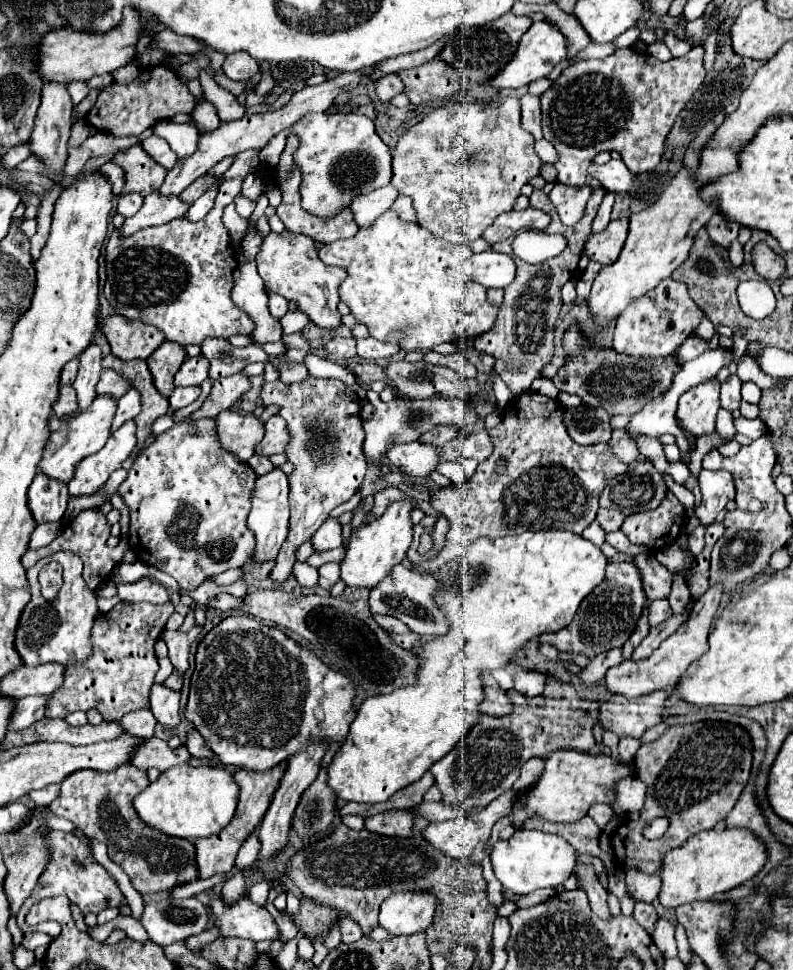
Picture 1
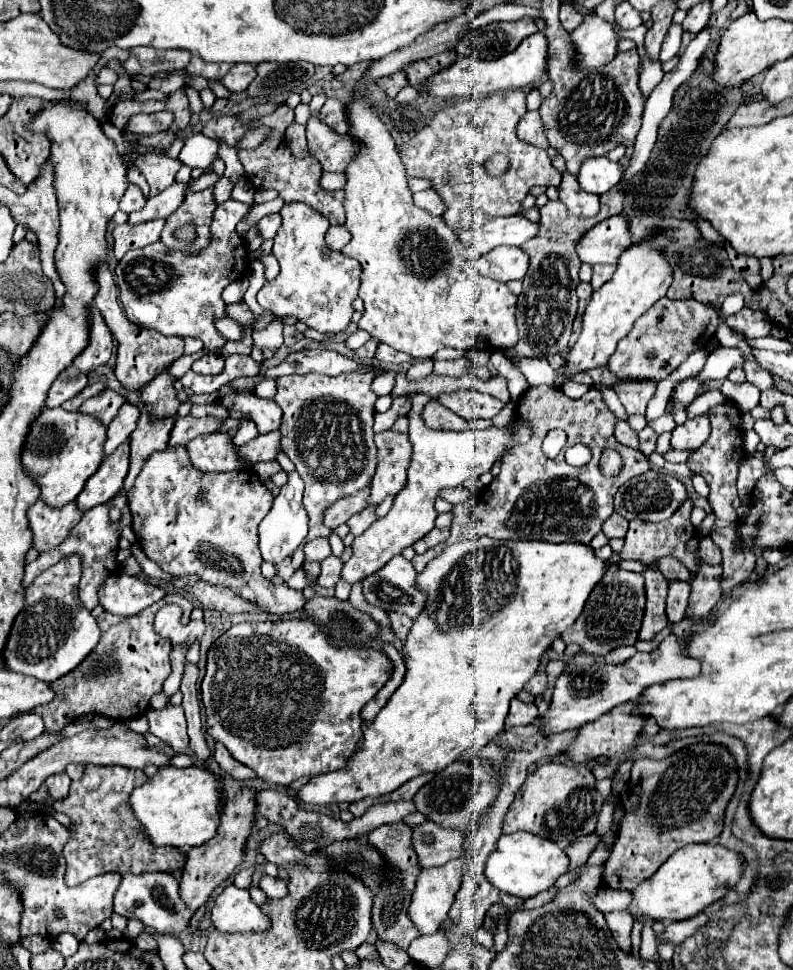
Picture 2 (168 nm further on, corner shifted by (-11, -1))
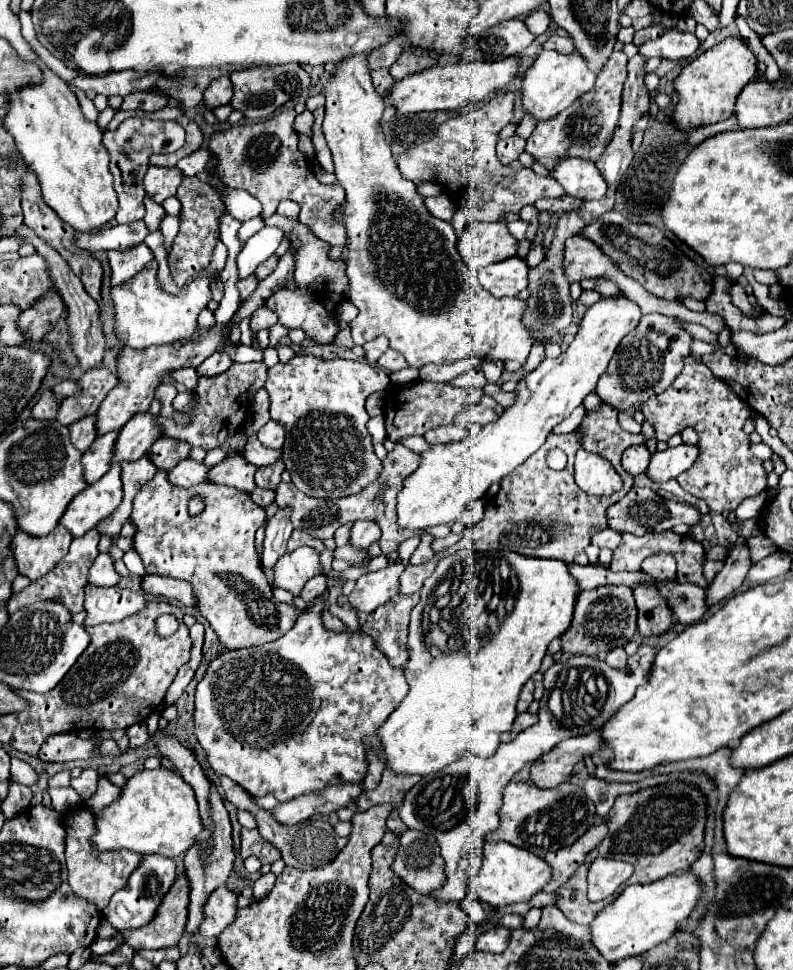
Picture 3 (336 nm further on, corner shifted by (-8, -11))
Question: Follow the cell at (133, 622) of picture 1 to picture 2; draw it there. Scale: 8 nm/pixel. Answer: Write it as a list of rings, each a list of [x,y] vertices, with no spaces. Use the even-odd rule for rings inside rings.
[[[166,595],[158,603],[130,617],[102,613],[96,619],[102,629],[100,645],[72,673],[52,681],[56,697],[36,709],[36,713],[44,717],[46,731],[62,729],[82,715],[106,715],[114,721],[126,721],[150,711],[150,697],[162,691],[166,677],[172,673],[172,643],[154,631],[156,613],[168,603],[178,603],[182,607],[182,623],[190,621],[190,611],[194,605],[184,595]]]

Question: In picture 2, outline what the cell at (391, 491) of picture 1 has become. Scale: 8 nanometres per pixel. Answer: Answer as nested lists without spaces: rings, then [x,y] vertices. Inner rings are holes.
[[[368,507],[358,515],[352,515],[346,523],[350,527],[352,535],[362,535],[366,531],[366,527],[370,527],[376,521],[376,507]]]

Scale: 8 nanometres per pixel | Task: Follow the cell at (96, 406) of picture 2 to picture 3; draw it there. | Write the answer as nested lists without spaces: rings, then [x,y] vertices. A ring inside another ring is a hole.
[[[93,415],[87,419],[81,419],[73,425],[69,425],[69,437],[71,443],[83,453],[85,449],[89,449],[89,445],[95,441],[95,427],[93,427]]]

